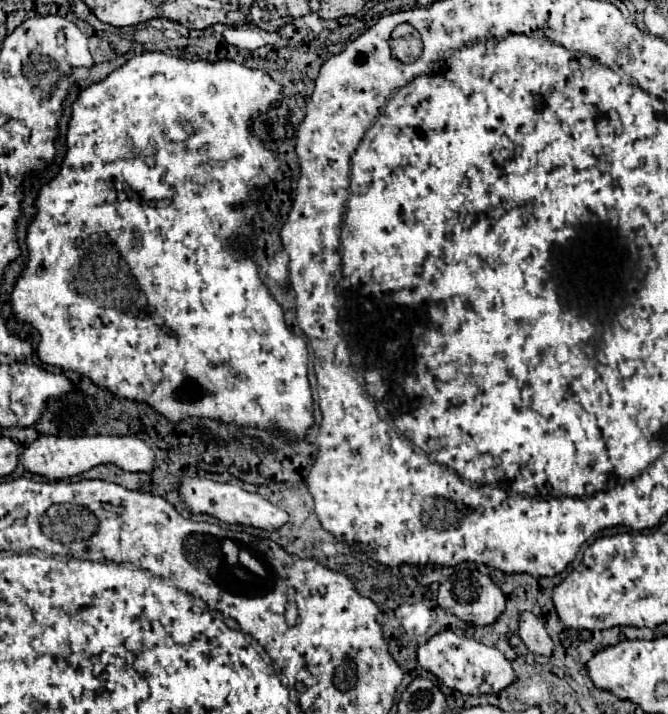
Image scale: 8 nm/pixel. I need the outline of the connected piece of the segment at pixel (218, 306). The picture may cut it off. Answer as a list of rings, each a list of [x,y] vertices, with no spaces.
[[[163,52],[135,56],[125,66],[113,70],[103,82],[95,82],[81,90],[73,104],[67,130],[67,156],[59,174],[43,186],[37,196],[37,216],[27,230],[29,262],[11,294],[15,318],[35,326],[41,334],[37,350],[41,362],[75,370],[117,396],[151,404],[173,424],[187,416],[199,416],[219,418],[237,426],[257,426],[265,430],[281,428],[287,432],[289,440],[301,440],[305,436],[313,424],[313,398],[307,380],[307,344],[287,328],[281,306],[271,298],[267,286],[261,282],[259,268],[243,252],[237,252],[227,244],[229,238],[251,236],[253,232],[251,218],[257,214],[259,196],[251,194],[251,190],[281,178],[275,154],[249,132],[251,118],[267,112],[277,98],[281,98],[281,86],[275,84],[267,72],[251,70],[233,60],[219,60],[213,64],[205,60],[189,62]]]

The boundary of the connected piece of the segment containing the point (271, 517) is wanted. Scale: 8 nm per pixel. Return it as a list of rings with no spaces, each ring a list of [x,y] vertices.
[[[183,478],[179,484],[179,492],[181,492],[185,506],[191,512],[195,512],[195,514],[205,512],[227,524],[247,524],[247,526],[255,526],[255,528],[263,528],[263,530],[277,530],[289,520],[289,514],[285,510],[271,504],[261,494],[247,492],[235,484],[221,484],[221,482],[213,482],[213,480],[205,480],[205,478]]]

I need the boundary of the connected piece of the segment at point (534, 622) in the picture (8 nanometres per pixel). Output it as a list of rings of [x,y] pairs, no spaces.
[[[523,612],[519,616],[519,638],[535,654],[551,656],[553,650],[555,650],[555,644],[549,638],[549,634],[545,632],[543,622],[535,614],[531,614],[531,612]]]

